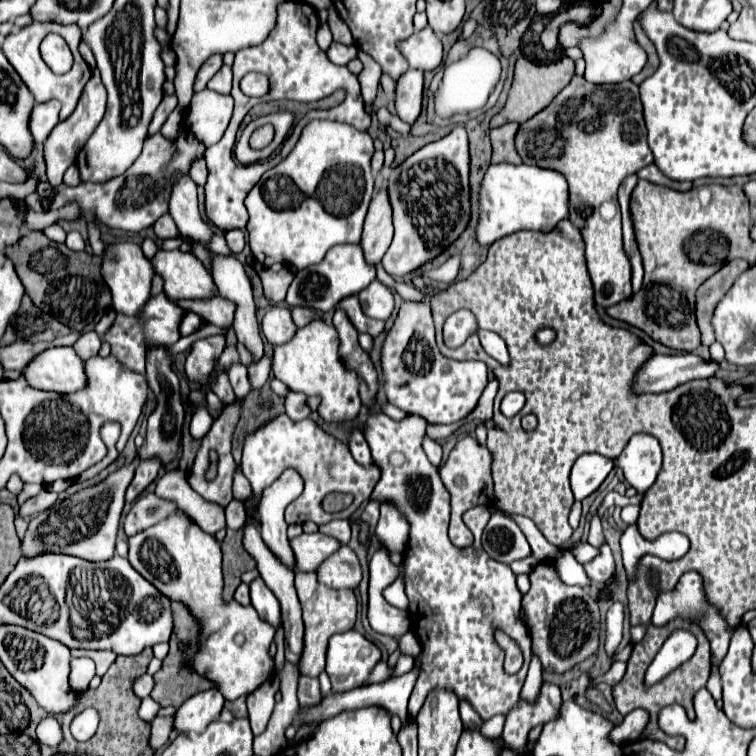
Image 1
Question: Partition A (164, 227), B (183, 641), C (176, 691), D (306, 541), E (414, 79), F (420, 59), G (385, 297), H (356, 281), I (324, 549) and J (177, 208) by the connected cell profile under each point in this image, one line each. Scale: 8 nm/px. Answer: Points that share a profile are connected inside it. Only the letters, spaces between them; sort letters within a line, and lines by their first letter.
A
B C
D I
E
F
G
H
J

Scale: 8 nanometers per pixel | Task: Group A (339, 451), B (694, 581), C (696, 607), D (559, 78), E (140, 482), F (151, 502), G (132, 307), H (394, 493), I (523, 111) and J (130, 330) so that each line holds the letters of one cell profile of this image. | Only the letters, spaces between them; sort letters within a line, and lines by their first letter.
A
B C
D I
E
F
G
H
J

